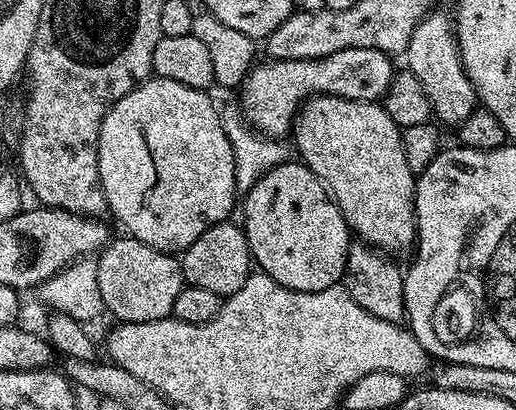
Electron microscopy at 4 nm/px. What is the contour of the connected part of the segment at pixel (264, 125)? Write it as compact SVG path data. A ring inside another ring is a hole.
M346 47L346 51L334 51L334 55L326 55L322 59L286 59L285 61L264 59L261 65L253 64L244 77L238 89L240 93L238 105L246 114L247 120L265 137L284 139L287 138L287 133L289 136L293 132L296 115L309 97L323 95L345 97L355 101L379 102L392 86L394 76L392 61L393 58L389 54L370 47Z

